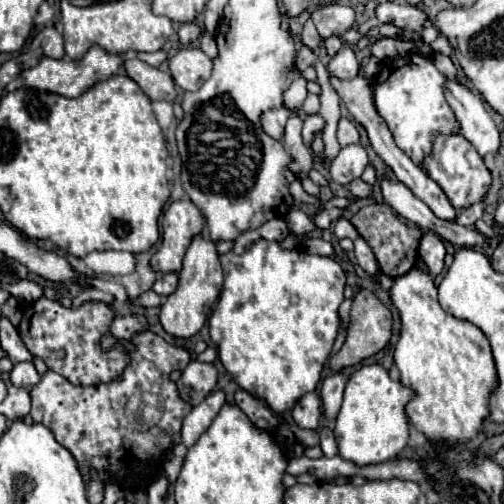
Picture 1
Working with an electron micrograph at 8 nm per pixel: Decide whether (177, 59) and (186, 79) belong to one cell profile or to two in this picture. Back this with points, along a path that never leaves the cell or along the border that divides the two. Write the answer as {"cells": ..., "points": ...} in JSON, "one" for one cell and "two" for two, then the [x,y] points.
{"cells":"one","points":[[182,69]]}

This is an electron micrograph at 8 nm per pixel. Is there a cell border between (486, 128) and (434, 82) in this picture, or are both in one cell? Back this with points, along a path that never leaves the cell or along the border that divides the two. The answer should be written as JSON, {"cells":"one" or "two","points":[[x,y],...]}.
{"cells":"two","points":[[447,79],[444,86],[446,100],[458,119],[460,133]]}

